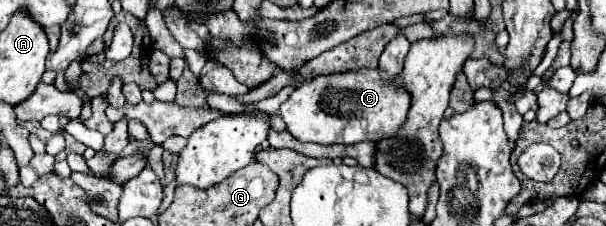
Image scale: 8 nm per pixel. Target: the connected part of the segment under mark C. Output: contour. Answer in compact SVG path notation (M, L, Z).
M360 68L344 74L326 74L304 80L304 84L280 106L280 116L286 122L286 130L302 142L326 146L366 140L380 142L396 136L396 132L406 124L410 104L410 92L400 86L396 78L382 80L380 68Z

